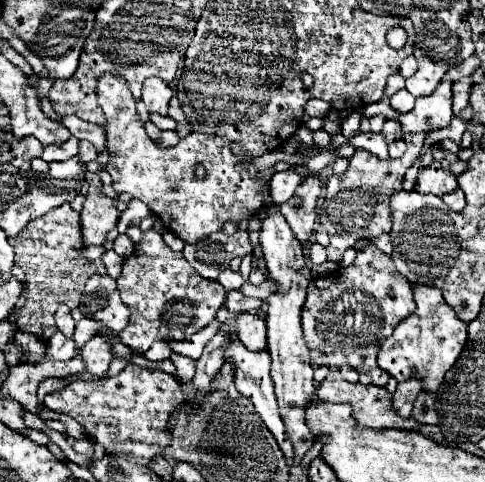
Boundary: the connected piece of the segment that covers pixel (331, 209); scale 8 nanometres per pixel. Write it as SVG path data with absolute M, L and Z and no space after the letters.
M406 133L404 141L406 141L408 149L406 149L404 157L400 159L381 161L366 149L356 149L346 173L340 177L336 177L336 175L330 177L330 183L326 187L326 199L320 205L320 223L326 227L326 231L330 235L330 245L326 247L330 261L340 261L344 251L362 237L370 239L370 237L376 237L378 233L390 233L390 229L392 229L390 197L392 197L392 193L402 189L404 173L420 157L424 139L426 139L426 135Z

